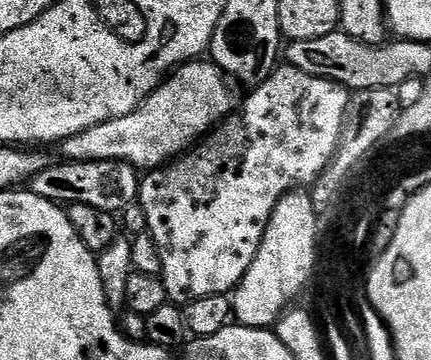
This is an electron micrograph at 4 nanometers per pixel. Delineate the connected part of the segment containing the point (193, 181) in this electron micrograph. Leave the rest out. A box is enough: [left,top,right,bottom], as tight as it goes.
[137,66,352,306]

